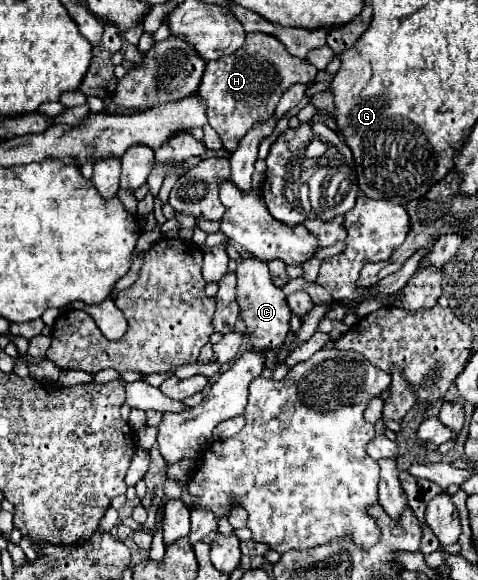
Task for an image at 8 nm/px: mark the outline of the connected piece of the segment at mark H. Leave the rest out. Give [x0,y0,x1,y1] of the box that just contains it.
[198,32,318,150]

